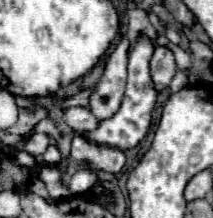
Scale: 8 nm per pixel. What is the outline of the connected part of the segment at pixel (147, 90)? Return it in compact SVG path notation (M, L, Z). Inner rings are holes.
M138 37L136 45L132 47L132 51L128 55L128 83L126 83L126 93L124 93L122 105L112 119L102 121L96 131L84 135L88 141L94 141L98 145L110 145L110 147L126 151L126 149L136 147L146 137L146 133L150 129L150 121L152 121L152 109L154 109L154 103L158 97L158 93L154 91L152 79L150 79L152 53L154 53L154 43L146 37Z

